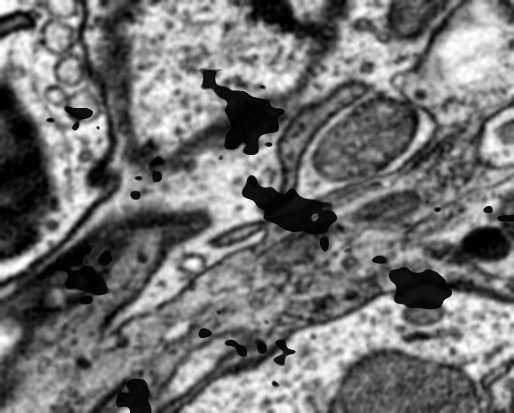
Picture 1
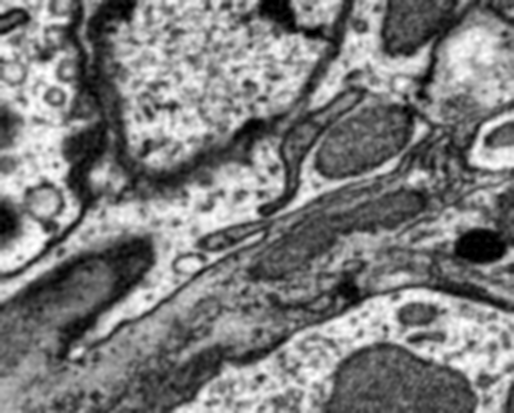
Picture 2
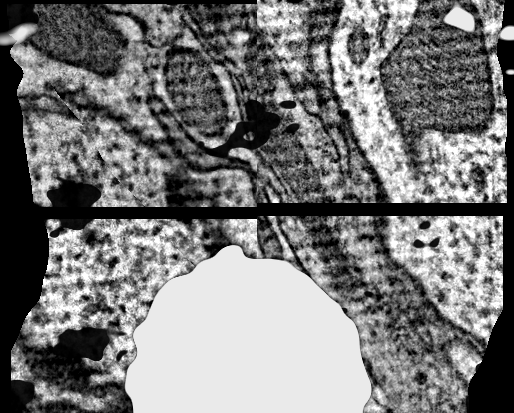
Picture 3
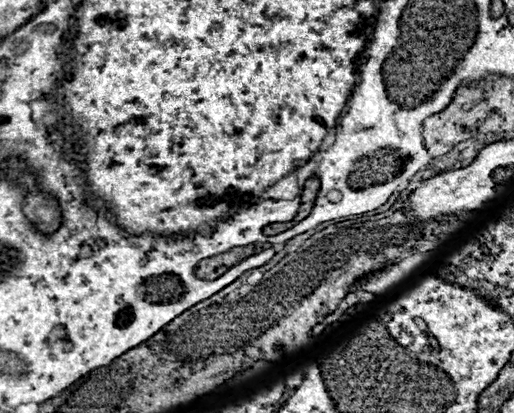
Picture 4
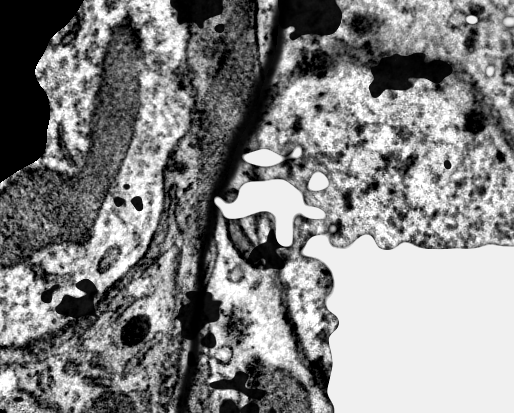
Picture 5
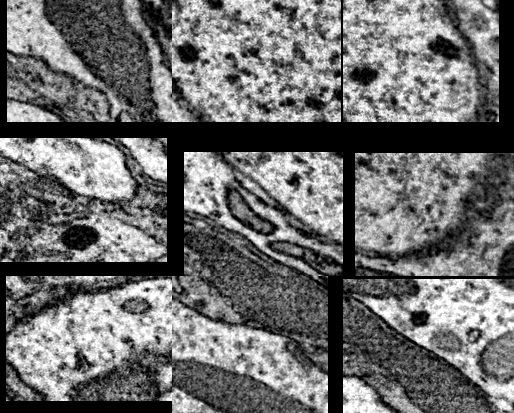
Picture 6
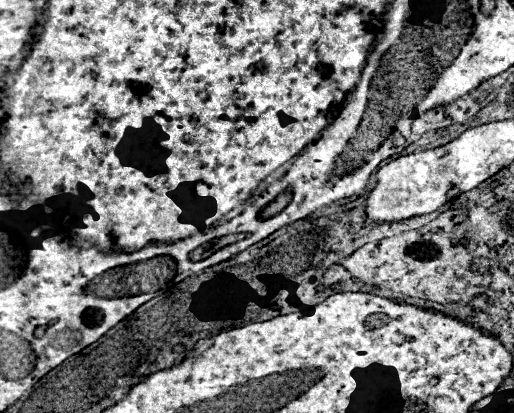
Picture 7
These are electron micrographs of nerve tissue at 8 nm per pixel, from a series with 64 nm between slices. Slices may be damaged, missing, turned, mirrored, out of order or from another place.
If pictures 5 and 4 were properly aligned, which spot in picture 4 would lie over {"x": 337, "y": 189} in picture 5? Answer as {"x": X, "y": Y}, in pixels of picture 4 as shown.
{"x": 199, "y": 146}

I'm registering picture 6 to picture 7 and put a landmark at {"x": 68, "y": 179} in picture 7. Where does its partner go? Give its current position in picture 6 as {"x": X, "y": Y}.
{"x": 457, "y": 193}

